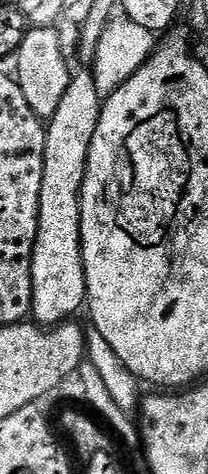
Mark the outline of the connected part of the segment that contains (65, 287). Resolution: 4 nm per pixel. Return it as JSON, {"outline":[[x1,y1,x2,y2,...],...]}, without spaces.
{"outline":[[89,70,73,76,60,101,60,109,48,120,46,144,44,145,44,177,40,185,40,205,38,206,38,232,32,253,32,312,33,322,49,329,75,318,78,310,83,310,86,302,86,274,82,260,82,186,86,176,86,162,96,133,98,118,102,112,103,96,98,94,96,81]]}

